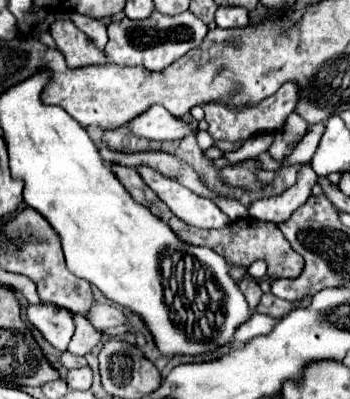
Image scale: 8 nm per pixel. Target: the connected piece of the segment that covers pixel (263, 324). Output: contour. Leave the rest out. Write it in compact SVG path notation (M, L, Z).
M254 312L254 316L242 326L242 328L238 328L238 332L236 332L236 340L238 342L248 342L248 340L252 340L254 336L262 336L262 334L270 334L272 332L272 328L274 328L274 324L278 324L282 318L272 318L272 316L268 316L268 314L260 314L260 312Z

